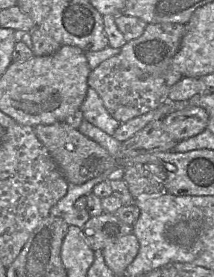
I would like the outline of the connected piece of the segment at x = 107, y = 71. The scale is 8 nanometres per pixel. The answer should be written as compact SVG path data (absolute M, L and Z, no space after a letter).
M148 24L140 37L127 41L117 55L90 71L88 85L98 93L114 119L125 123L169 101L171 87L183 78L172 68L171 62L180 49L184 33L183 24Z

